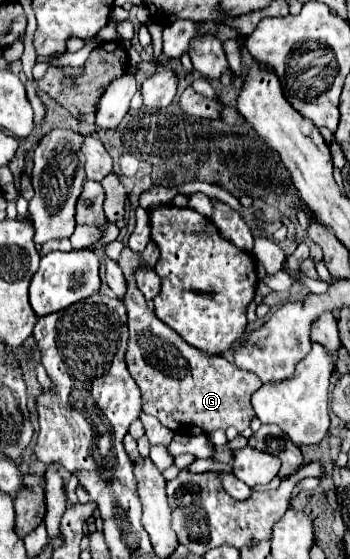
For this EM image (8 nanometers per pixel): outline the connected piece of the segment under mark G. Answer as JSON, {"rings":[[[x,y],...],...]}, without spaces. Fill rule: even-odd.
{"rings":[[[125,248],[119,266],[127,278],[127,316],[129,316],[129,348],[127,348],[127,368],[133,380],[137,382],[143,396],[143,412],[155,416],[163,426],[175,434],[209,434],[217,428],[227,430],[235,426],[239,432],[249,428],[253,418],[251,396],[261,388],[261,380],[251,374],[235,368],[223,356],[207,356],[205,352],[195,350],[187,344],[175,330],[163,324],[155,312],[149,308],[147,300],[135,286],[135,270],[141,258]]]}

